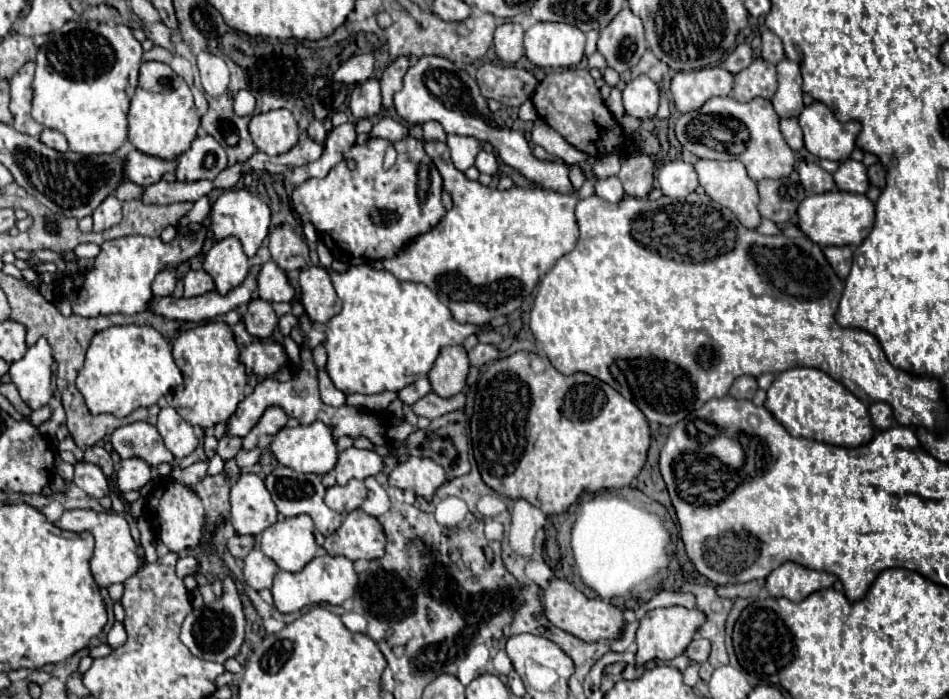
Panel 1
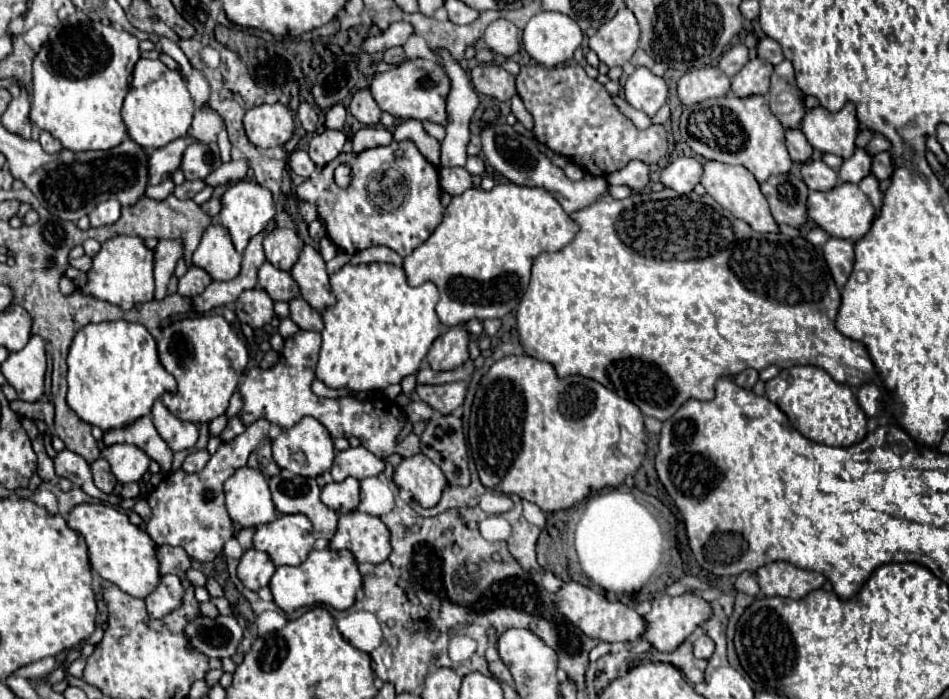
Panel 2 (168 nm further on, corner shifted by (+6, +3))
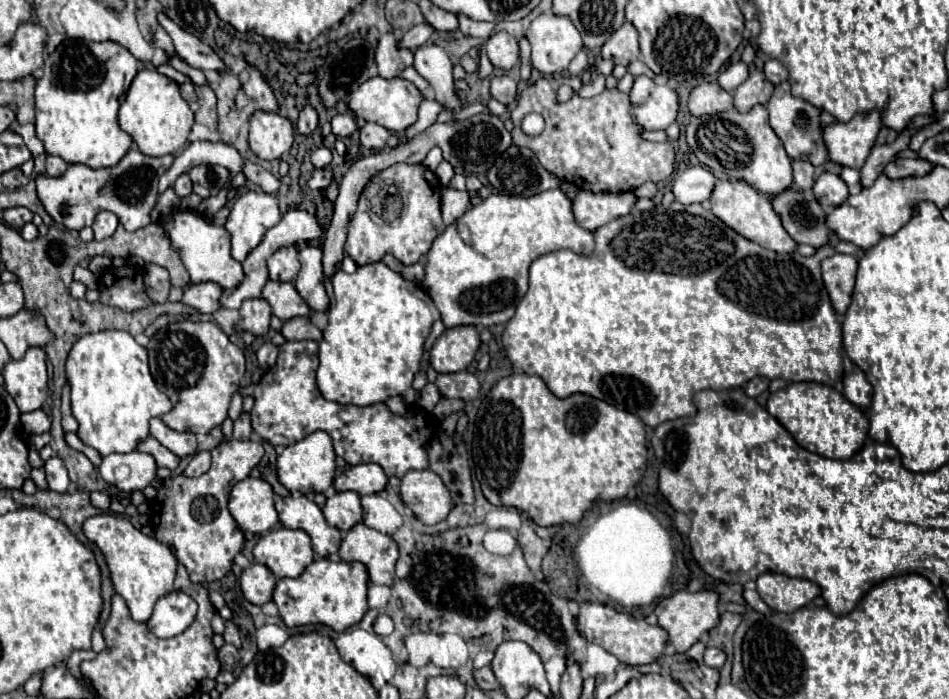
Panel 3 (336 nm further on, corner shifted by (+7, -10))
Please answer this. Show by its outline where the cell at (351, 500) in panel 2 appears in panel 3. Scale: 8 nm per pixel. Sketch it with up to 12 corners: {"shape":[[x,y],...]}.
{"shape":[[357,492],[327,498],[323,514],[347,532],[363,518]]}

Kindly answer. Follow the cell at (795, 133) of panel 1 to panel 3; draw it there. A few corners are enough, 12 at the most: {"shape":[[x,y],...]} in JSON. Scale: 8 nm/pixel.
{"shape":[[791,160],[795,184],[811,190],[815,166],[809,160]]}

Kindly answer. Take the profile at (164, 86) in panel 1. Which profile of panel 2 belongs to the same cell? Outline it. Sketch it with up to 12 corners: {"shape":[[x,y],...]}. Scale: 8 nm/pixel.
{"shape":[[142,57],[122,119],[160,149],[188,133],[194,101],[180,71]]}

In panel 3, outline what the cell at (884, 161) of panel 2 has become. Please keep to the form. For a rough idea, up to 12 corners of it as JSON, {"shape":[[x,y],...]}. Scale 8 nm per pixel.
{"shape":[[899,158],[885,166],[891,180],[927,176],[933,164],[927,160]]}

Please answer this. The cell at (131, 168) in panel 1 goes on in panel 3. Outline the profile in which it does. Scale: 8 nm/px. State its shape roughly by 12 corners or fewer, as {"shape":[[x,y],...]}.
{"shape":[[191,142],[161,176],[159,194],[199,164],[221,164],[231,174],[243,166],[233,146]]}

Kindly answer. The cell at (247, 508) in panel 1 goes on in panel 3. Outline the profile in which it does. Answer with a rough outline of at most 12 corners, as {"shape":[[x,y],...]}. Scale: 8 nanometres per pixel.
{"shape":[[261,478],[233,486],[239,528],[263,534],[279,522],[273,488]]}

